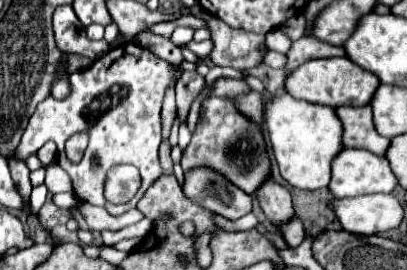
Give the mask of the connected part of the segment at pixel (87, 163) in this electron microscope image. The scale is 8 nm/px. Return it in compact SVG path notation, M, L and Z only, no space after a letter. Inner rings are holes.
M136 42L120 44L112 48L108 54L104 54L102 58L94 60L90 68L72 72L72 78L68 80L70 94L64 100L56 100L48 96L44 102L38 104L22 136L20 148L16 148L16 156L20 160L26 160L30 154L38 152L48 140L56 142L58 164L72 178L76 196L92 206L104 206L112 216L120 216L126 210L136 208L138 200L152 184L152 180L158 180L164 174L158 160L160 110L162 110L162 100L168 84L178 76L180 72L174 74L172 66L166 60L154 56L150 50L138 46ZM76 132L90 134L90 144L80 164L70 162L64 154L64 142ZM94 160L96 160L96 168L92 168ZM116 164L132 164L140 170L142 176L142 184L136 196L130 202L118 206L106 202L102 194L104 176L108 168Z

